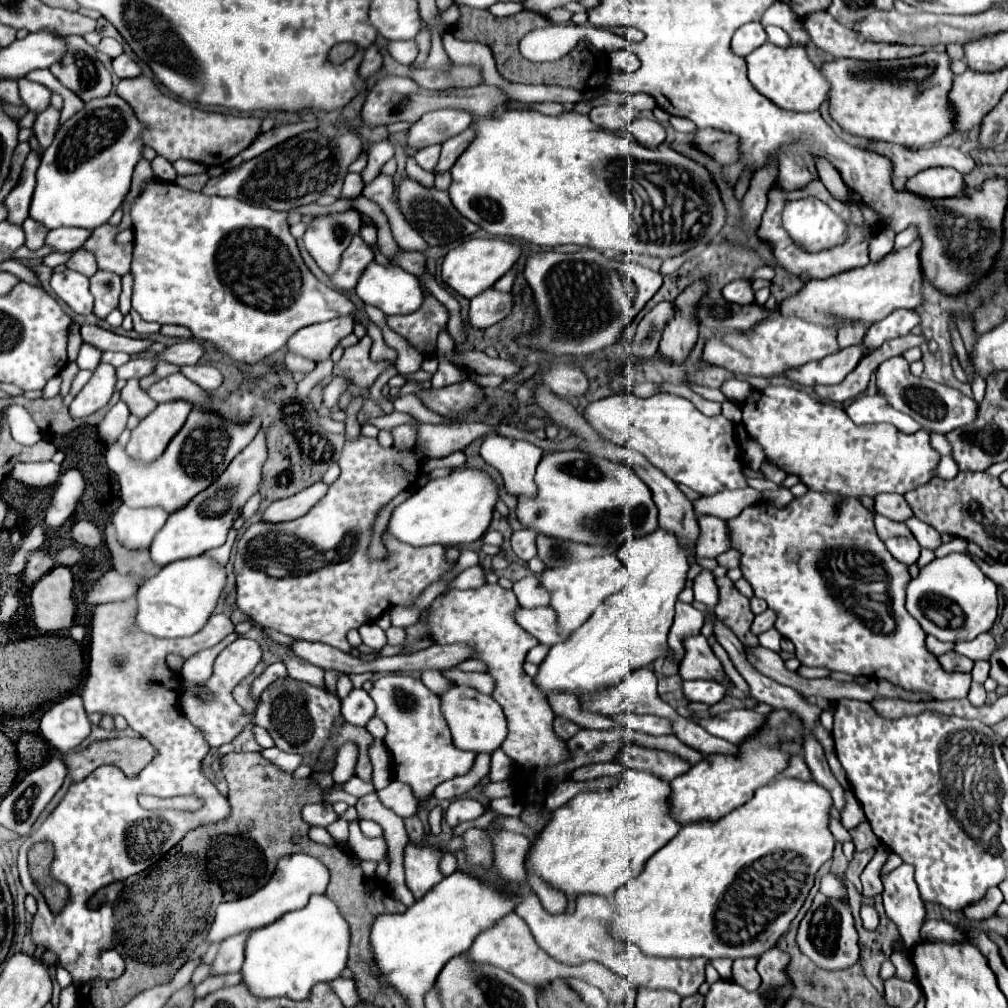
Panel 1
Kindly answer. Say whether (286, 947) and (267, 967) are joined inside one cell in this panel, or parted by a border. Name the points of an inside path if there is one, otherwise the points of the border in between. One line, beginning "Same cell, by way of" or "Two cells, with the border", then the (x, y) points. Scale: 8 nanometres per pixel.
Same cell, by way of (279, 960)

